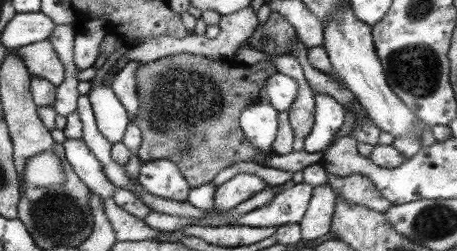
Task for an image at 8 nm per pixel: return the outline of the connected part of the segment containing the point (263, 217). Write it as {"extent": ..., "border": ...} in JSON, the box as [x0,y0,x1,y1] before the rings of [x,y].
{"extent":[226,182,312,228],"border":[[[304,182],[294,184],[274,194],[267,204],[258,209],[248,211],[236,219],[226,217],[226,224],[277,228],[286,223],[298,223],[308,207],[312,188]]]}

